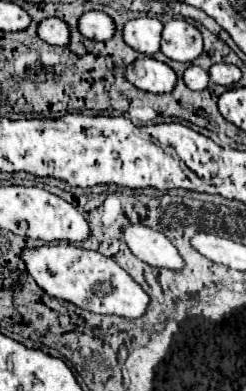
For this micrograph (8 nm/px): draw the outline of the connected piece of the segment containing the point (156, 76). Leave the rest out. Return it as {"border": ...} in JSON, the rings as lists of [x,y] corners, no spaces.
{"border":[[[141,57],[127,67],[127,79],[143,91],[171,93],[175,87],[177,75],[169,65],[153,57]]]}

